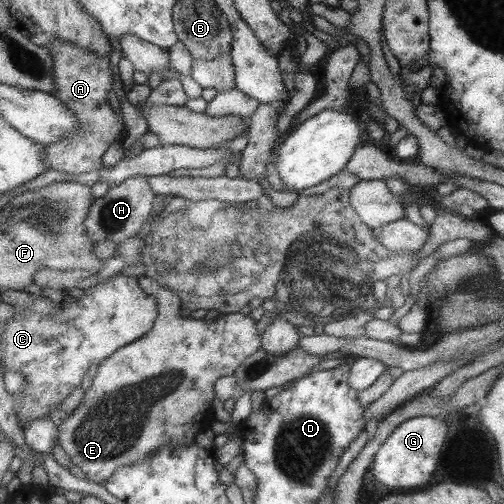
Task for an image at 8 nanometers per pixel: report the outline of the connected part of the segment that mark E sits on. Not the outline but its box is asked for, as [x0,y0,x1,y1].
[57,275,261,484]

